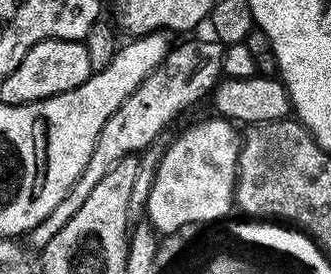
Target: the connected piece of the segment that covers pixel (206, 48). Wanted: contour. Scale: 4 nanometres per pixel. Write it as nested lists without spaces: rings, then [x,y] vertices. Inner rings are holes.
[[[211,37],[189,39],[170,48],[164,61],[140,83],[139,89],[135,89],[135,93],[131,93],[131,97],[127,97],[127,101],[123,101],[123,105],[119,105],[119,109],[107,117],[107,125],[103,125],[95,141],[95,149],[87,165],[83,165],[83,173],[71,185],[63,201],[59,201],[59,205],[55,205],[55,209],[51,209],[51,213],[47,213],[47,217],[43,217],[35,229],[28,231],[30,248],[45,247],[47,241],[51,241],[51,237],[55,237],[55,233],[59,233],[59,229],[63,229],[63,225],[67,225],[67,221],[79,213],[83,201],[91,197],[95,185],[99,185],[99,181],[103,181],[103,177],[107,177],[107,173],[111,173],[111,169],[115,169],[123,157],[143,152],[161,137],[164,127],[181,109],[193,104],[203,93],[208,94],[216,86],[222,76],[224,48],[224,44]]]

